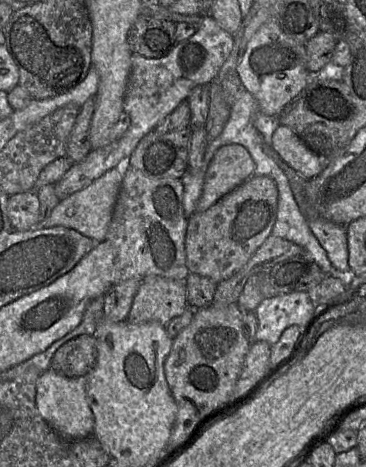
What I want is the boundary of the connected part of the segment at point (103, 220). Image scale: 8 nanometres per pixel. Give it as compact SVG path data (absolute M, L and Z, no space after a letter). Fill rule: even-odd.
M116 168L106 171L86 188L60 200L52 210L50 216L39 222L35 228L64 226L75 229L95 242L100 243L104 241L112 219L122 180L123 175Z

